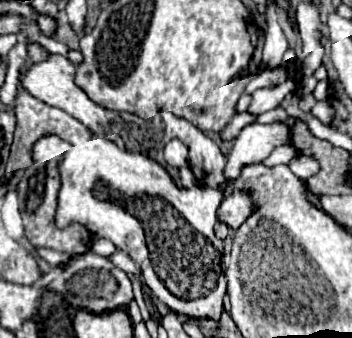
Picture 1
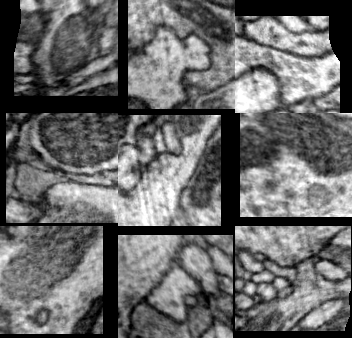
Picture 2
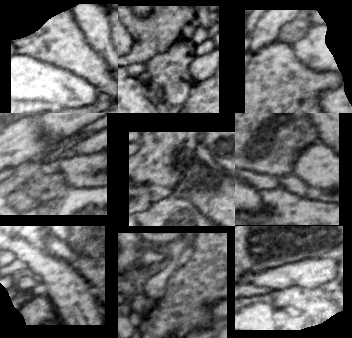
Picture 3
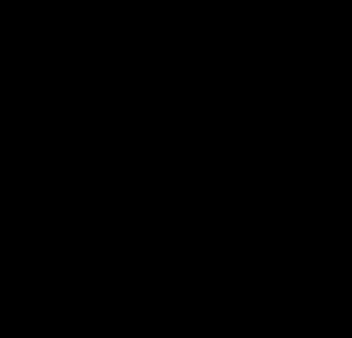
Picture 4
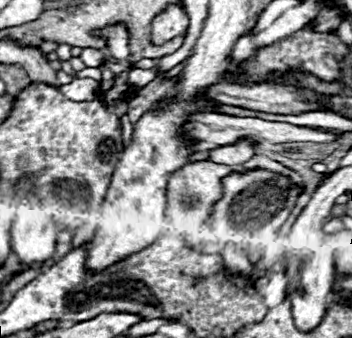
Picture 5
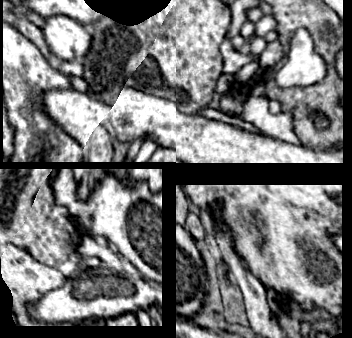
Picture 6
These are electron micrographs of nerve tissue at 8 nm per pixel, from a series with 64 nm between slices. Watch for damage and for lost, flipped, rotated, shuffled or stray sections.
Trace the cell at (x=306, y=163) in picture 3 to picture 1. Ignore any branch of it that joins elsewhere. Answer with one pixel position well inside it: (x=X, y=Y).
(x=76, y=8)

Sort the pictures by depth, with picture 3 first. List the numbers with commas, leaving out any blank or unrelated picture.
3, 5, 6, 2, 1

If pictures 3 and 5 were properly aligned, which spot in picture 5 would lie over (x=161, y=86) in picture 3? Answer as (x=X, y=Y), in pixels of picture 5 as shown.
(x=122, y=89)

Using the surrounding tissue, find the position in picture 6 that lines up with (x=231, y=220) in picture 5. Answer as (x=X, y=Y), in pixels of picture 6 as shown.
(x=131, y=218)

